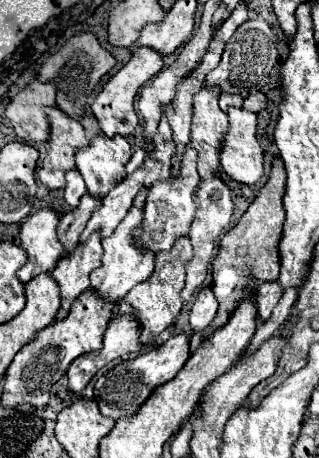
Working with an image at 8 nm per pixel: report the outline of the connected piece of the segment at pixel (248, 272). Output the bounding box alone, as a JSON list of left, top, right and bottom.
[190,158,286,352]

